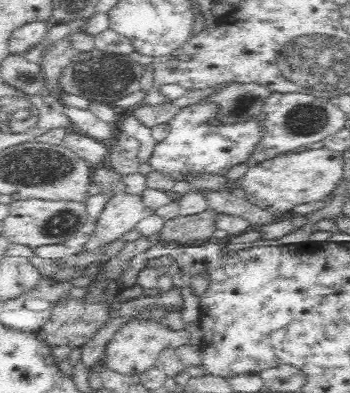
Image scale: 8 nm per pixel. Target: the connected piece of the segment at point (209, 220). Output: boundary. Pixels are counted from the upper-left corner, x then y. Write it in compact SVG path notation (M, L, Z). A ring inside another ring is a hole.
M208 209L196 215L164 221L162 228L158 229L157 242L166 247L169 245L182 247L212 240L212 233L216 230L214 218L218 213Z

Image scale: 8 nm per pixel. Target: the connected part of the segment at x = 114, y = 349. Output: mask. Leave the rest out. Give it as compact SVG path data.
M132 320L128 322L108 342L102 364L106 368L125 375L139 374L154 367L160 354L164 350L175 350L179 346L188 344L191 333L188 330L172 330L164 322L158 323L154 320Z

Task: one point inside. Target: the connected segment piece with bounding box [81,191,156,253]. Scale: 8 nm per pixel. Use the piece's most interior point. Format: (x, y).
(123, 212)

